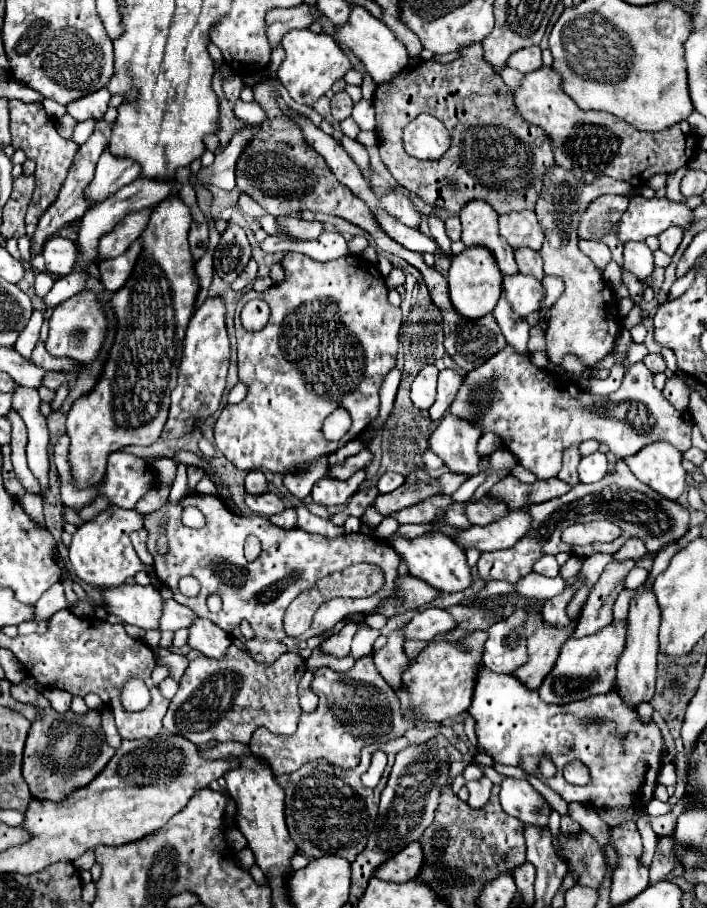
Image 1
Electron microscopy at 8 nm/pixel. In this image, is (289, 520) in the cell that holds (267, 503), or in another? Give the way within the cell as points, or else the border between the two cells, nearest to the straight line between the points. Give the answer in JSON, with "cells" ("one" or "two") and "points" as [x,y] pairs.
{"cells":"two","points":[[269,518],[271,516],[274,516],[275,514],[280,514],[288,507]]}

